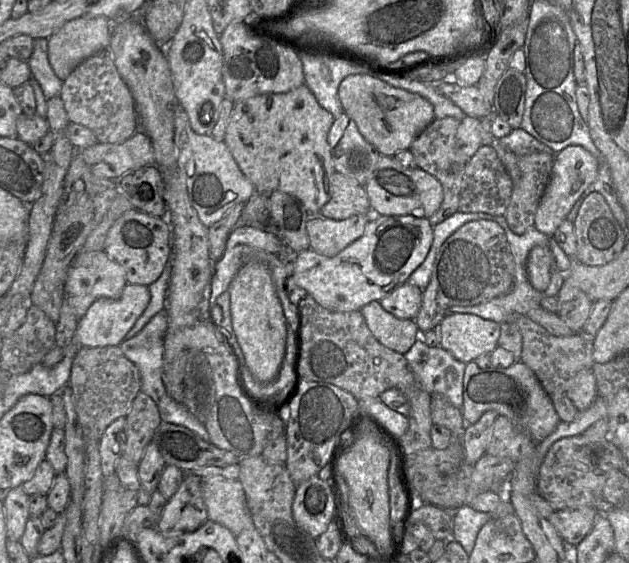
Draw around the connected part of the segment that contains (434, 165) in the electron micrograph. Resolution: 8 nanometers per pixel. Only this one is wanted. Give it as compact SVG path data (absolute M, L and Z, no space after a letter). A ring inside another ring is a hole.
M454 117L435 118L417 136L409 149L414 156L417 168L420 168L436 177L443 187L443 201L439 209L428 218L429 222L433 226L459 211L460 192L463 185L465 167L470 159L457 148L456 133L460 122L461 121Z

